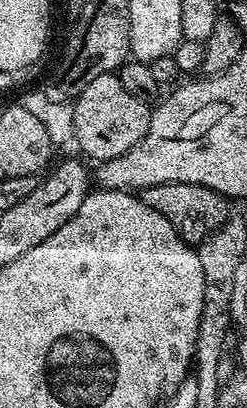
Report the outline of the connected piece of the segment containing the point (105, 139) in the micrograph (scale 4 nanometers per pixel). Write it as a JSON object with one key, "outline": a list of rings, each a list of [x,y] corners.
{"outline":[[[115,73],[89,81],[89,85],[85,85],[85,89],[79,94],[79,98],[74,100],[73,106],[73,143],[84,151],[82,154],[88,160],[102,161],[121,157],[123,153],[133,149],[149,129],[152,108],[130,95]]]}

